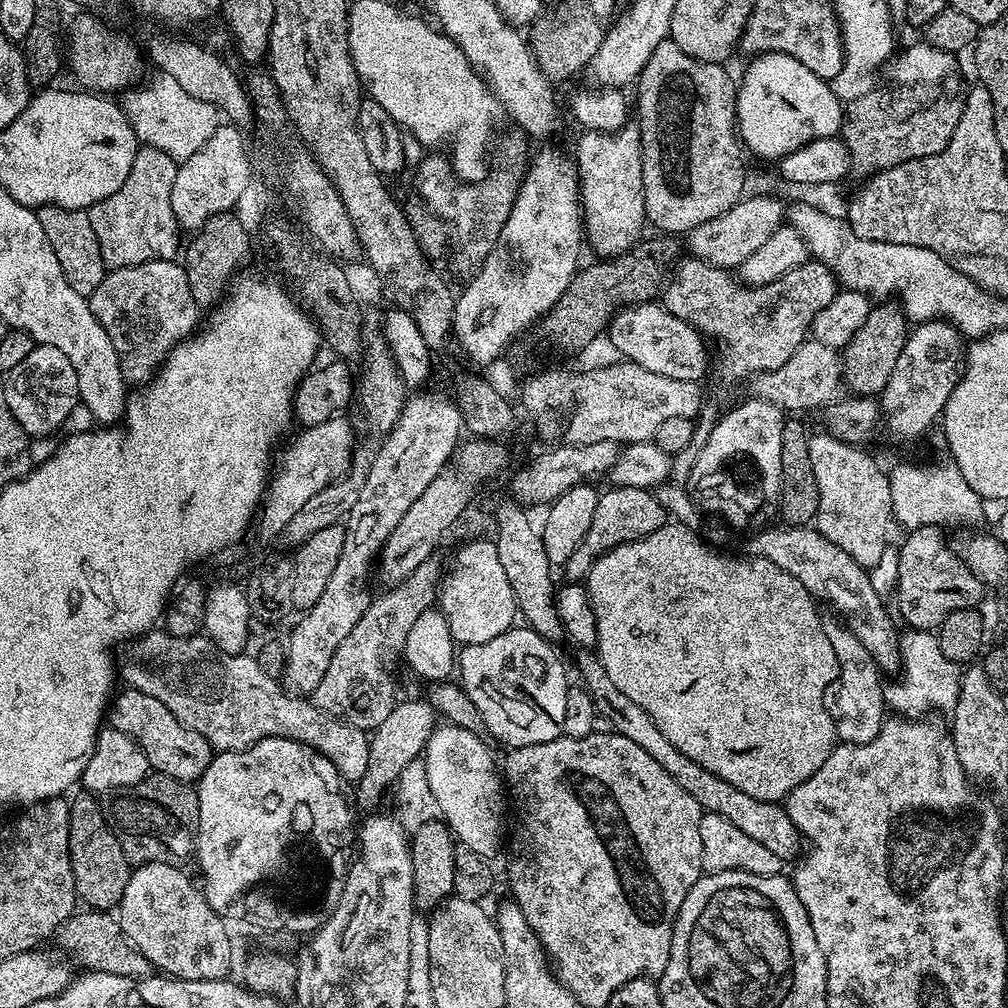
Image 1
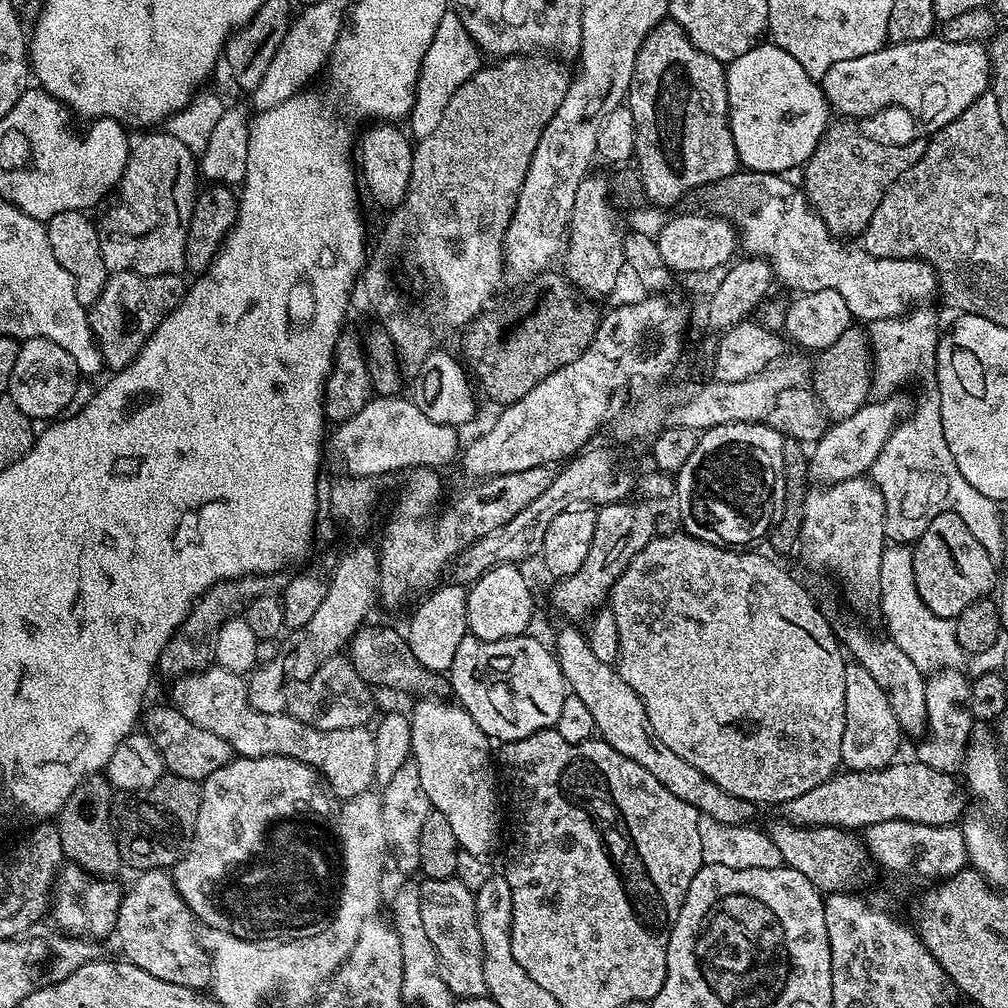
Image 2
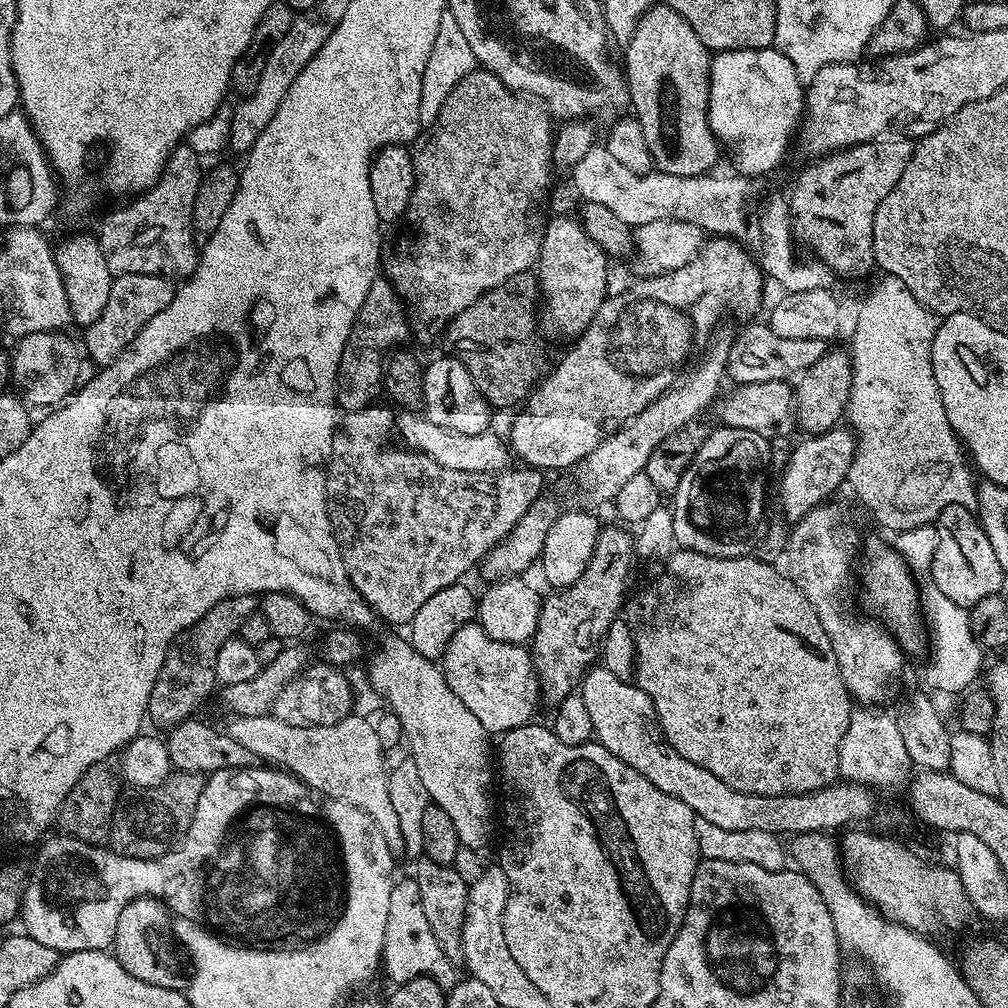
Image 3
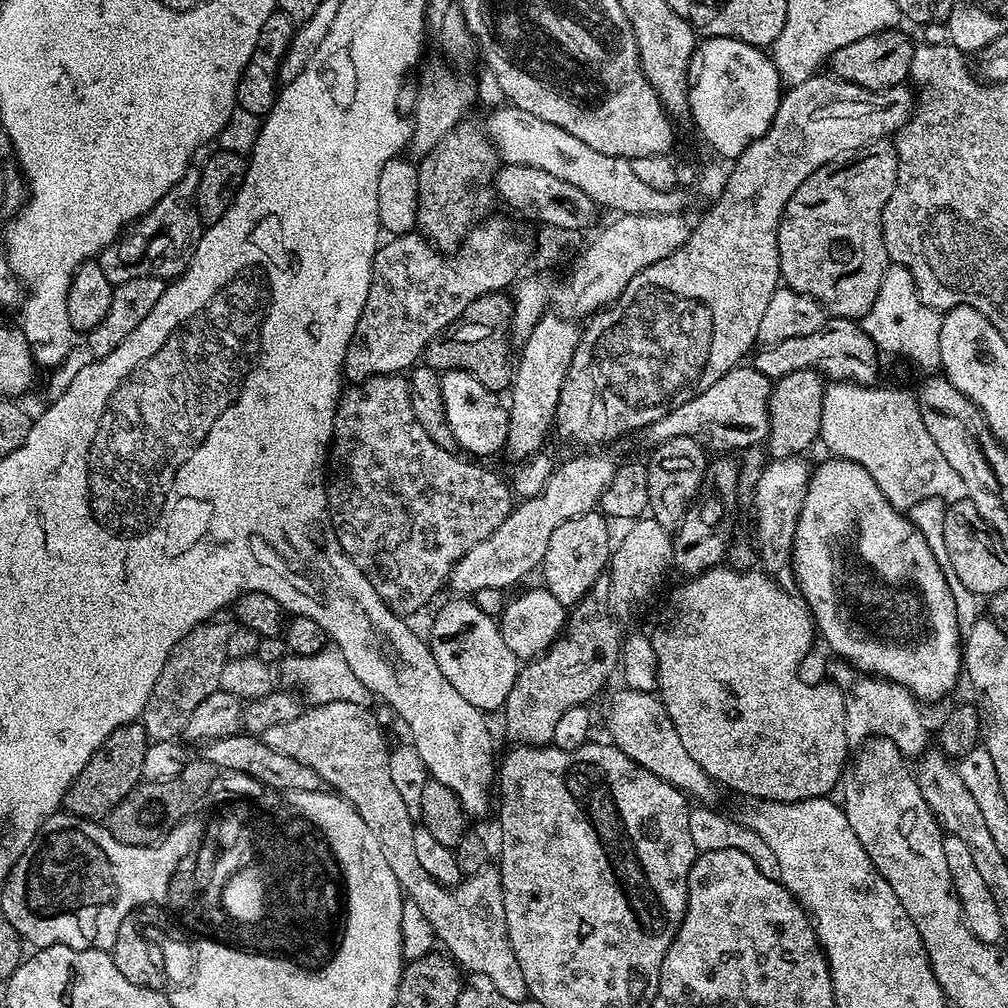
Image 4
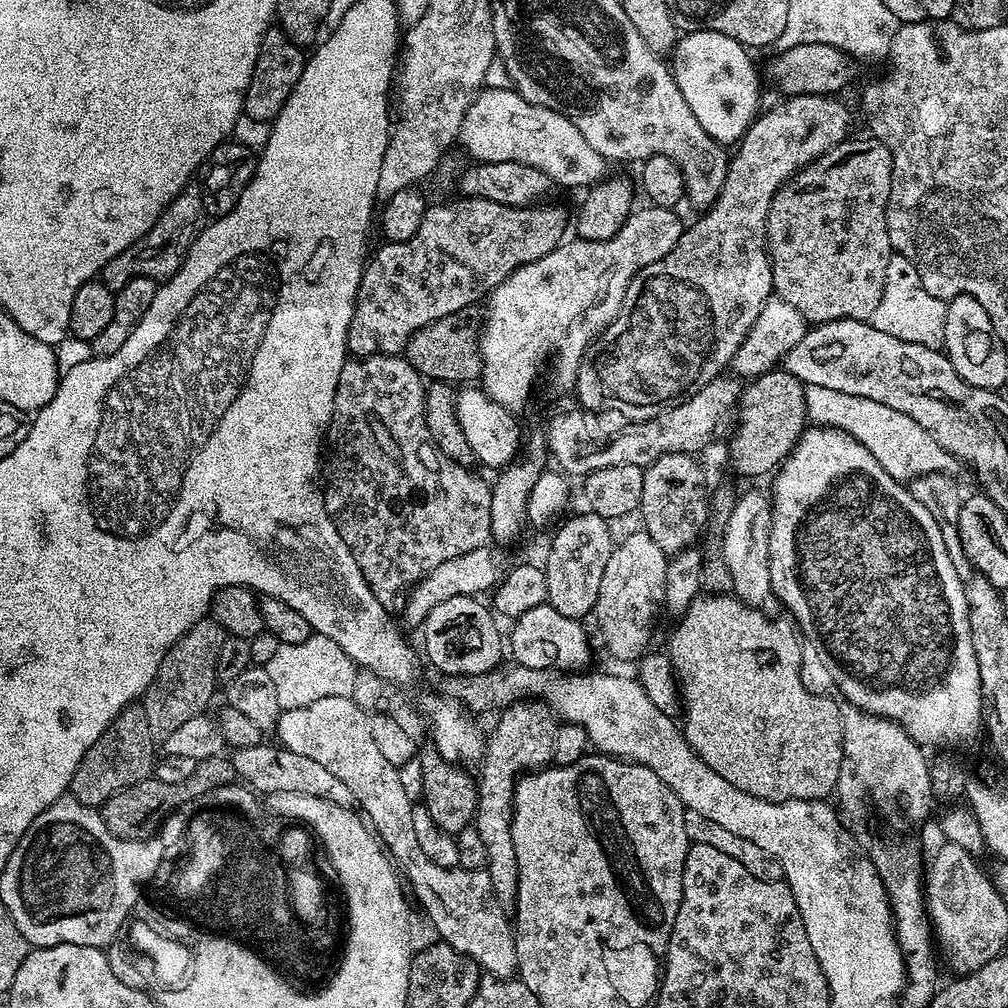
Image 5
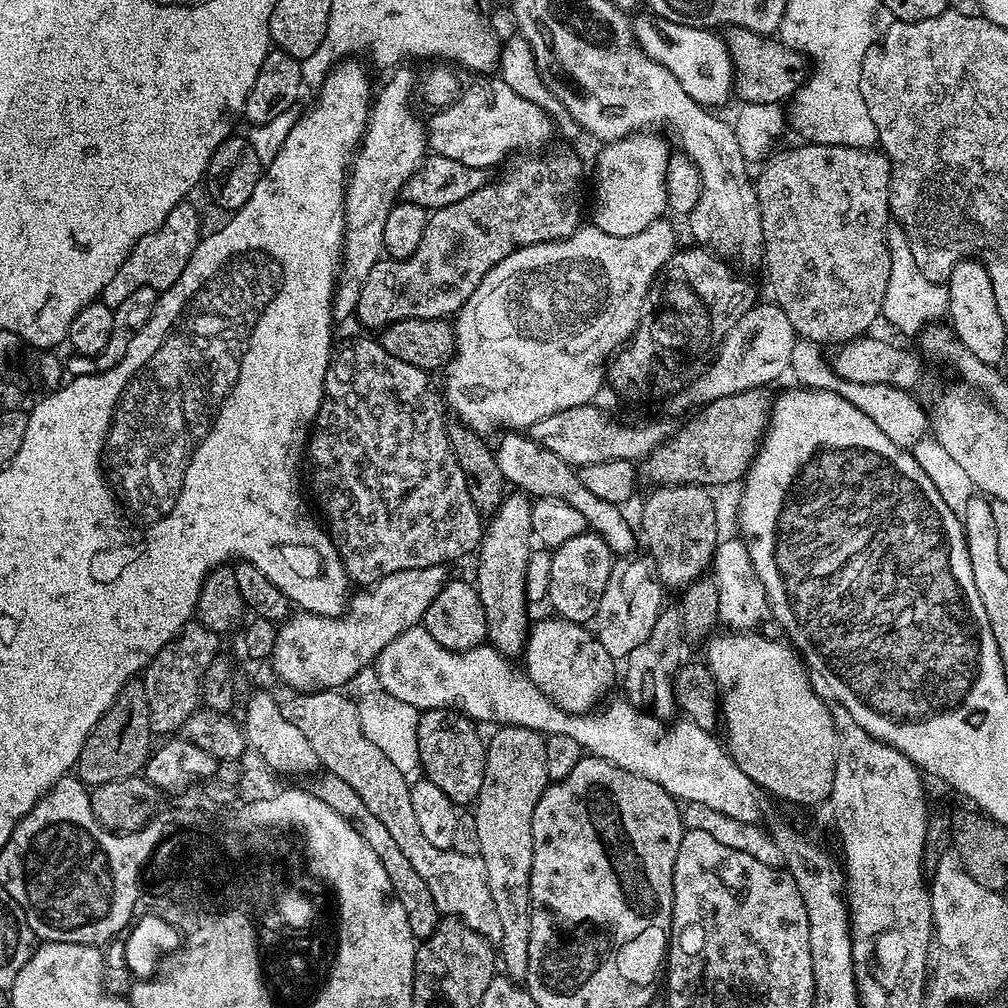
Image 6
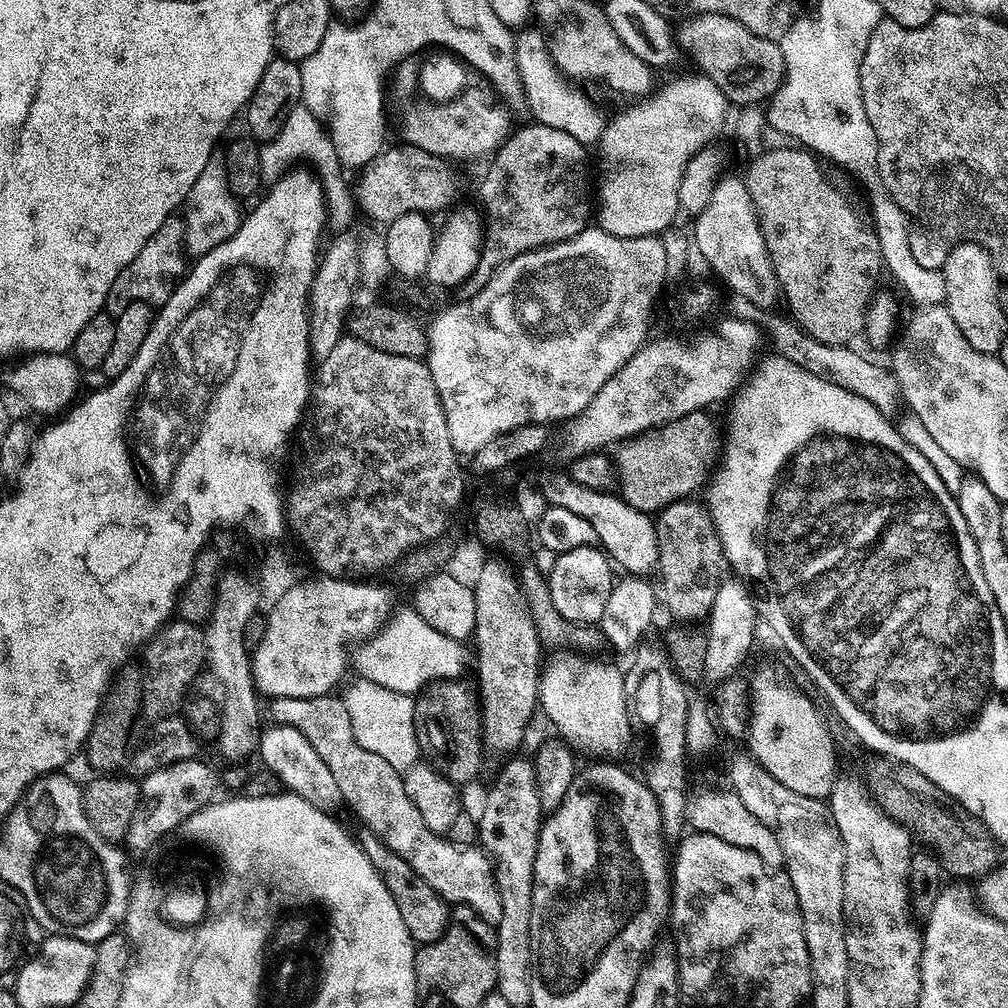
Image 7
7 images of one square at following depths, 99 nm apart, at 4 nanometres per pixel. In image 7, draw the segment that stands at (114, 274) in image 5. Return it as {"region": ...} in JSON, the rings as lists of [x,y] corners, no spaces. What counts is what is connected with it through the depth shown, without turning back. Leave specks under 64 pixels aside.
{"region":[[[173,214],[154,230],[150,242],[138,250],[134,262],[114,278],[114,286],[110,286],[110,294],[104,303],[109,313],[118,314],[130,306],[130,302],[146,302],[153,306],[165,304],[170,294],[180,283],[186,272],[186,253],[184,251],[184,222],[179,215]]]}

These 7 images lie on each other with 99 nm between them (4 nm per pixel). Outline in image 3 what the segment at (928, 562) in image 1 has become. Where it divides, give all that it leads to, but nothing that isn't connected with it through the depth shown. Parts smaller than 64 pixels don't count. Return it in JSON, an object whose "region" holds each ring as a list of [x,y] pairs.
{"region":[[[946,506],[934,521],[936,548],[930,557],[932,580],[936,588],[949,600],[949,605],[958,608],[971,608],[982,602],[982,598],[997,595],[1004,584],[1006,570],[1000,565],[998,554],[984,533],[977,513],[966,506]]]}

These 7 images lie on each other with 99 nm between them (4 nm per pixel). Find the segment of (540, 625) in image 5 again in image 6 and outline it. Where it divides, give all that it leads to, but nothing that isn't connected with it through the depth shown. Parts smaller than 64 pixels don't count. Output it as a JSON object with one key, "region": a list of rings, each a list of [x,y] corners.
{"region":[[[551,619],[540,620],[537,624],[535,621],[534,627],[529,631],[528,643],[525,644],[522,653],[523,671],[562,710],[573,714],[593,711],[609,695],[609,693],[607,694],[608,687],[611,686],[612,679],[616,676],[617,661],[606,652],[595,631],[569,620]]]}

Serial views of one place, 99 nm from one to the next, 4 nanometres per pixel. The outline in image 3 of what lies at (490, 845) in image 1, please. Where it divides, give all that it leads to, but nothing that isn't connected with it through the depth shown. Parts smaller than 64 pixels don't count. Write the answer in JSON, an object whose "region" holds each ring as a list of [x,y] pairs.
{"region":[[[388,636],[381,642],[367,677],[385,705],[402,722],[406,744],[408,740],[412,747],[410,756],[418,764],[429,801],[450,814],[463,847],[483,849],[492,836],[494,764],[488,761],[490,736],[482,722],[450,690],[441,665],[418,654],[405,637],[403,640],[400,636]]]}

